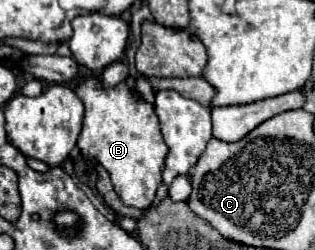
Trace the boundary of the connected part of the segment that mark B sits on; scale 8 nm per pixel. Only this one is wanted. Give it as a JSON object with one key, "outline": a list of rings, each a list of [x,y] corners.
{"outline":[[[85,79],[77,85],[77,95],[85,103],[83,131],[77,141],[81,153],[87,161],[101,163],[109,171],[113,189],[125,205],[147,209],[155,199],[167,157],[155,109],[143,97],[131,93],[125,83],[101,89],[97,79]]]}

